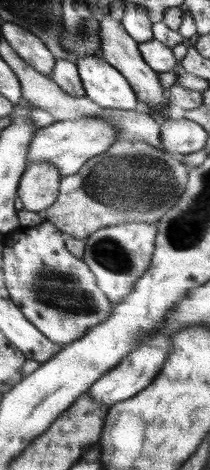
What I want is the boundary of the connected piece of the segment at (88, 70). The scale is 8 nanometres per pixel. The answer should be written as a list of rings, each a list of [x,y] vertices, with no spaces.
[[[99,55],[77,60],[86,97],[108,109],[139,109],[136,94],[126,77]]]

